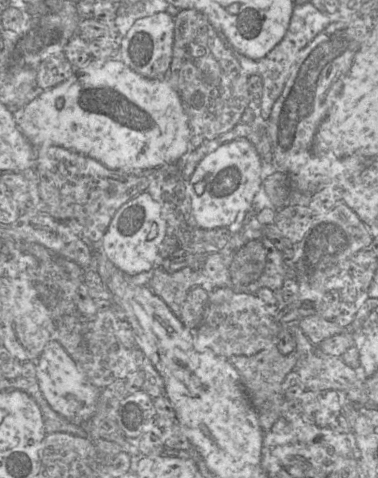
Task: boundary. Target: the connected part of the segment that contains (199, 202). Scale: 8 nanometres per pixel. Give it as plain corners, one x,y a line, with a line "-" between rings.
246,138
223,143
202,158
187,182
184,213
202,229
240,223
261,184
261,160
254,145

